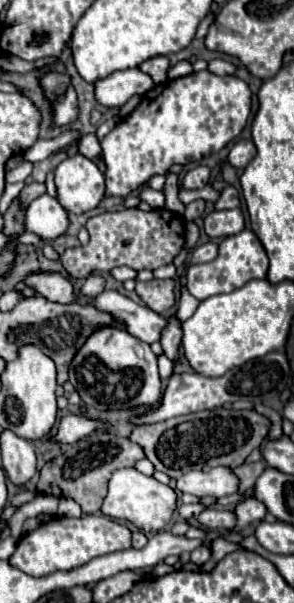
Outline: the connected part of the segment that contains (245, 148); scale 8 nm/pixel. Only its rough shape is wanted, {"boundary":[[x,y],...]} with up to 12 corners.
{"boundary":[[240,140],[232,146],[228,162],[244,168],[256,156],[252,140]]}

